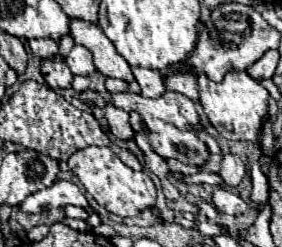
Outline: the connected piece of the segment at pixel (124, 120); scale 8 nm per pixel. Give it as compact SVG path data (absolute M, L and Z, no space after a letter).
M108 106L106 110L106 120L110 126L110 132L118 138L118 140L132 140L134 138L134 130L130 126L130 114L116 108L116 106Z

